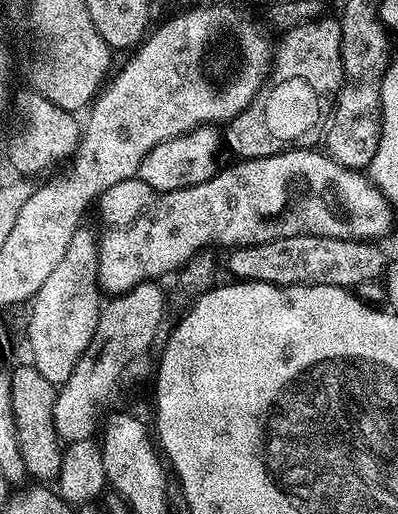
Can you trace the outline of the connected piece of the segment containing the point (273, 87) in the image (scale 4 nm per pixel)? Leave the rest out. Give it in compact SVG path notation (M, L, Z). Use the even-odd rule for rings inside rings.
M321 16L313 18L311 22L303 22L298 28L287 30L279 39L278 45L274 50L274 57L272 59L272 69L268 72L268 77L259 92L254 96L254 100L248 105L244 111L231 122L227 123L226 129L223 131L222 138L230 149L236 153L237 159L243 160L245 158L265 158L271 154L281 154L284 150L303 150L305 148L312 148L317 145L316 141L323 139L326 134L326 127L331 119L333 109L336 104L336 96L340 92L340 85L344 82L344 65L342 64L342 28L340 27L339 17Z

